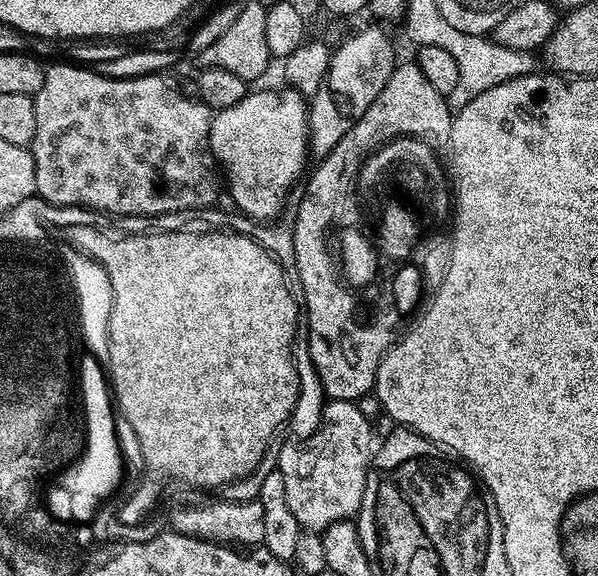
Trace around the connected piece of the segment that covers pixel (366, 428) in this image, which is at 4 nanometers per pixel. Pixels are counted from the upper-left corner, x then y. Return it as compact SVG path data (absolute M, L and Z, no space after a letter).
M328 400L322 410L320 429L310 438L280 448L278 471L286 486L286 506L301 529L323 533L334 522L355 517L362 502L363 487L370 483L372 424L354 400Z

